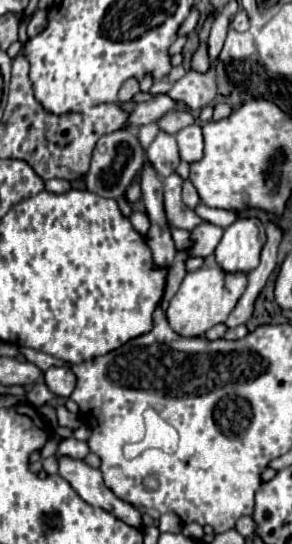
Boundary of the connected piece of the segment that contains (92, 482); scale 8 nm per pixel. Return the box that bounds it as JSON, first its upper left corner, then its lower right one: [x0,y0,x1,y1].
[59,457,141,527]

